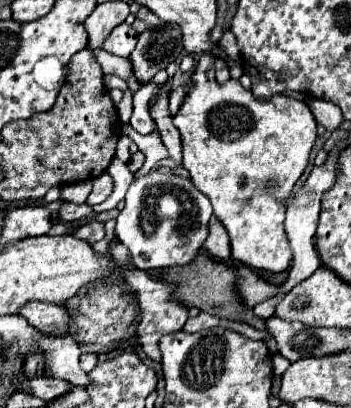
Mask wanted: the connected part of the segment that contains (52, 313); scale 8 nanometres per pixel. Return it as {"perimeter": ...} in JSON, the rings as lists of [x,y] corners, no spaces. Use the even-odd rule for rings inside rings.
{"perimeter":[[[40,301],[28,303],[20,311],[20,315],[26,317],[26,321],[32,327],[36,327],[40,333],[46,333],[46,335],[58,335],[58,333],[66,335],[70,321],[72,321],[66,307],[48,305],[48,303],[40,303]]]}

